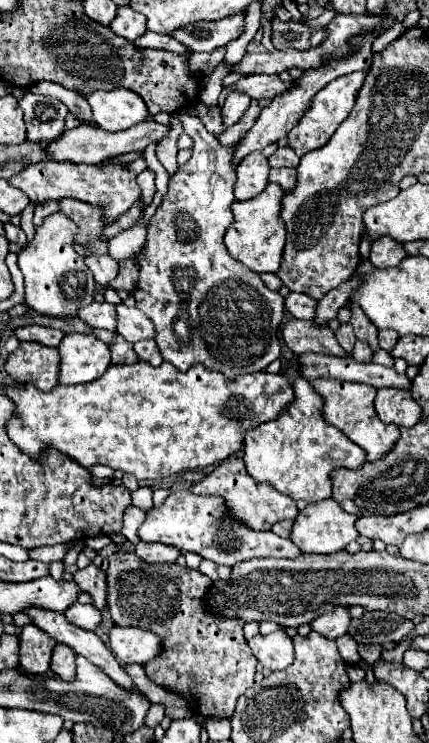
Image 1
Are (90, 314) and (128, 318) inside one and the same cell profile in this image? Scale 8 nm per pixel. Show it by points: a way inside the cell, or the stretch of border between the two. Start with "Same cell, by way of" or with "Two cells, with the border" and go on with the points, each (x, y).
Two cells, with the border (116, 307), (116, 317), (118, 320), (116, 331)

